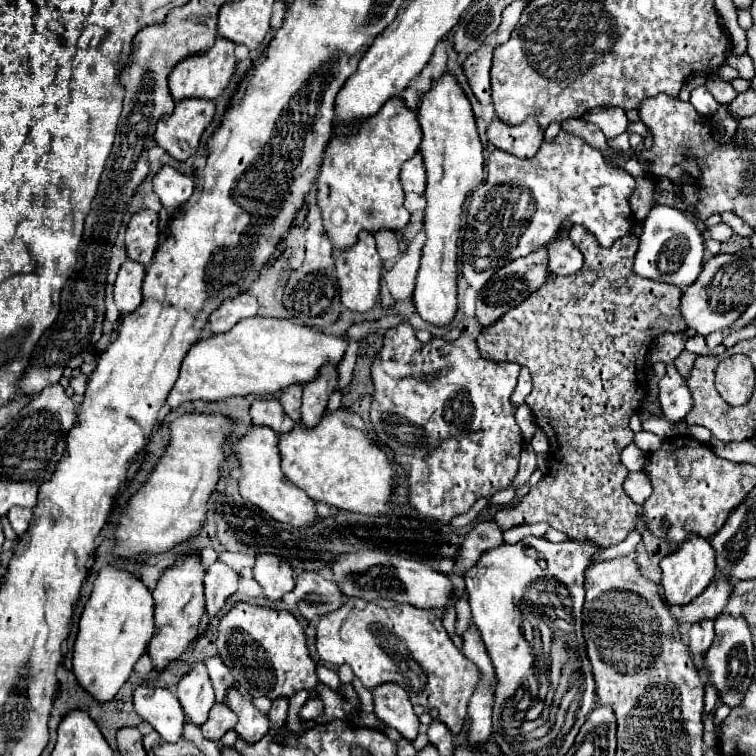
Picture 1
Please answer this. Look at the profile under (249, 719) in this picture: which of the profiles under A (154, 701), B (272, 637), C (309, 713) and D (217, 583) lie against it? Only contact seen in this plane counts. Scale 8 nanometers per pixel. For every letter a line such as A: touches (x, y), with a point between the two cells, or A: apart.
A: apart
B: touches (243, 693)
C: apart
D: apart

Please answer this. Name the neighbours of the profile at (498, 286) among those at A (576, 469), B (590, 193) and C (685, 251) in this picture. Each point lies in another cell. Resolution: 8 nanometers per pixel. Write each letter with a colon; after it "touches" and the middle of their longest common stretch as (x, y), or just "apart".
A: touches (516, 305)
B: touches (517, 258)
C: apart

